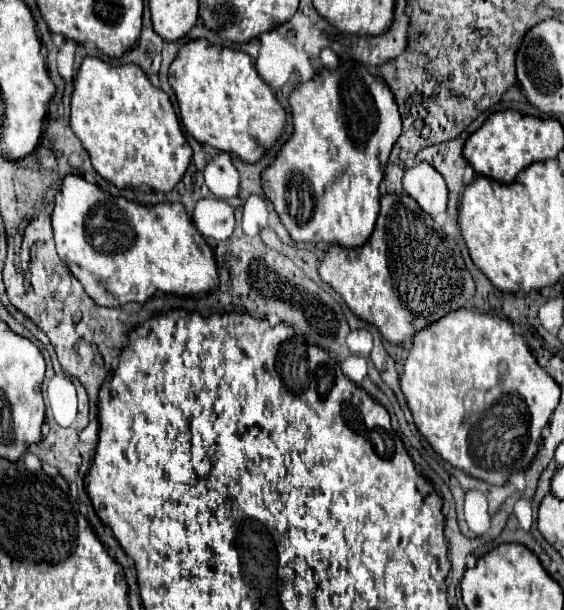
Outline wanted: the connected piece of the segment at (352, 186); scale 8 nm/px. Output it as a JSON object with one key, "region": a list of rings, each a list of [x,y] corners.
{"region":[[[340,60],[336,70],[324,68],[314,80],[300,84],[300,88],[290,94],[290,106],[294,134],[282,146],[274,162],[262,172],[262,188],[266,198],[274,204],[280,222],[294,240],[324,240],[340,246],[362,246],[374,230],[384,164],[402,130],[400,112],[392,92],[380,78],[372,76],[364,64]]]}

